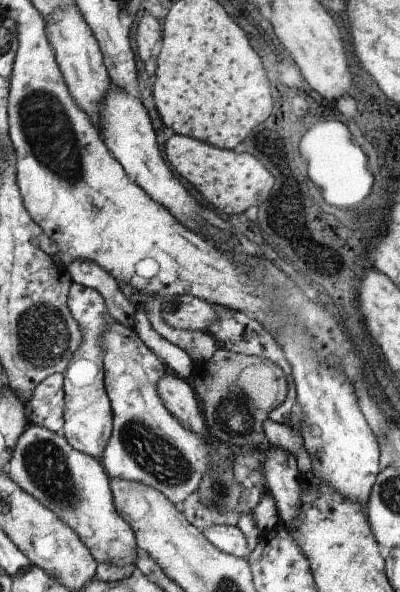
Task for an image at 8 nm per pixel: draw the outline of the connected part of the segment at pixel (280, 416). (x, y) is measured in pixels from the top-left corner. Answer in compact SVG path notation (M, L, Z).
M214 305L214 309L219 314L219 322L214 322L208 326L208 332L214 335L216 343L225 350L236 350L236 353L244 355L255 355L261 358L268 358L274 362L278 367L282 368L283 372L287 375L287 400L283 405L278 406L272 410L270 420L285 424L289 422L291 412L295 404L298 402L298 392L295 390L294 372L292 371L291 364L288 363L287 355L284 353L282 347L275 342L274 336L270 334L268 329L260 324L254 316L248 316L239 311L230 310L226 306Z

